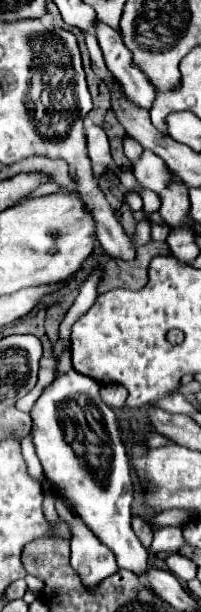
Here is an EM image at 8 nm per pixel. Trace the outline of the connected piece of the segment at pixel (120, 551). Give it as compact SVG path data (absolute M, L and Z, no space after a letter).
M73 368L59 374L31 408L31 440L57 496L65 498L91 532L115 554L119 568L135 572L141 582L147 550L131 528L133 478L115 412L99 396L101 384Z

